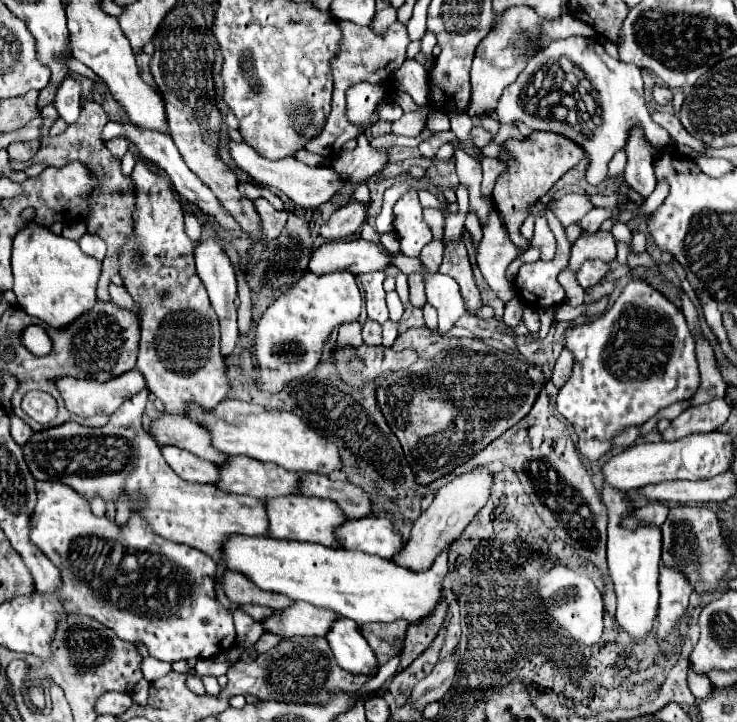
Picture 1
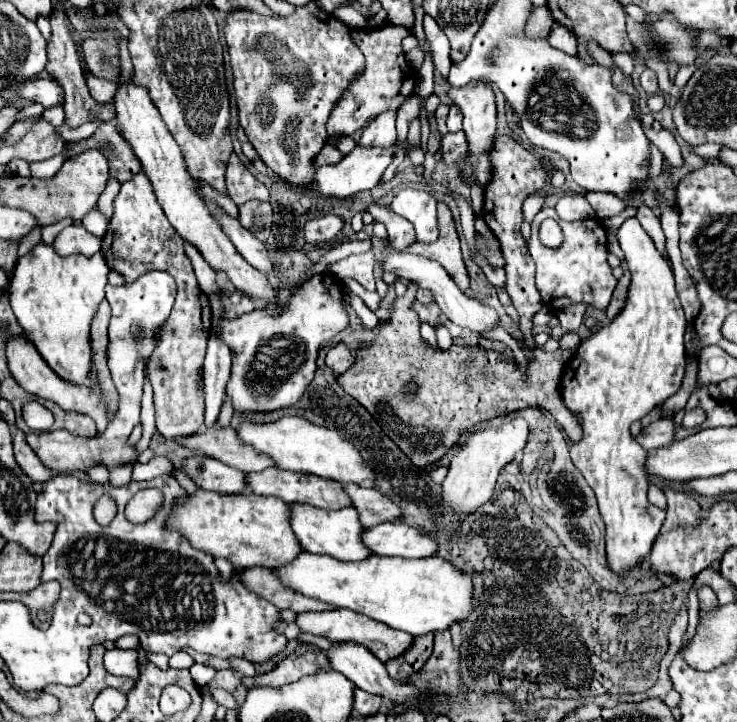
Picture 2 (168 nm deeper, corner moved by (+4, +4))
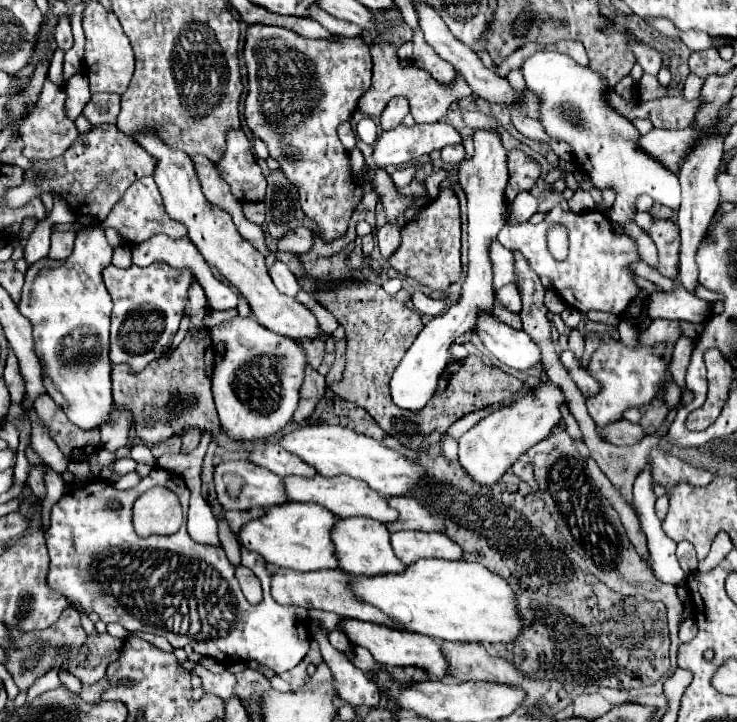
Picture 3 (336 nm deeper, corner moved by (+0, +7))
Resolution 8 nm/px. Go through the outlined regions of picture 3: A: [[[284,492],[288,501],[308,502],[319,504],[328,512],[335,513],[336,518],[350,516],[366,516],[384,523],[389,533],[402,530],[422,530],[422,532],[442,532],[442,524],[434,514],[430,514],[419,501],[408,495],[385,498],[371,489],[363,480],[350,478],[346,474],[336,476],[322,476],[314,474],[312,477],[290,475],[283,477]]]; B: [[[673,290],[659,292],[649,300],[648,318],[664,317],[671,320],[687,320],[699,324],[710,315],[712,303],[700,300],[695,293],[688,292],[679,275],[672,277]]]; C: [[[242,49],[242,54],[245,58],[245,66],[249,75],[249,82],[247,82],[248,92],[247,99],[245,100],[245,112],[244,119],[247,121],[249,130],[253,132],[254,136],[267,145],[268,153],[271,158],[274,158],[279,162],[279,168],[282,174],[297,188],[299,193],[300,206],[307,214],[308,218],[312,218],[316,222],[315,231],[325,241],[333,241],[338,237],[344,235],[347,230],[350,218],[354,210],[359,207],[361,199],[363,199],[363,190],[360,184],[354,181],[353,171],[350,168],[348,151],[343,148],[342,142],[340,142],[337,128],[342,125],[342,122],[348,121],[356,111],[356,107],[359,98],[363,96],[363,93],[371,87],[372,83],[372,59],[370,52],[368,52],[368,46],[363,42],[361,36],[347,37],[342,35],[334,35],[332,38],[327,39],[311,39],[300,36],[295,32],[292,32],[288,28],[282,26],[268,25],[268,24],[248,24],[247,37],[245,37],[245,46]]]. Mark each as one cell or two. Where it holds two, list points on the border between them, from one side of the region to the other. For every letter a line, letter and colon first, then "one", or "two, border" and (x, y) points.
A: two, border (386, 498), (386, 503), (395, 510), (397, 517), (393, 521), (386, 521), (384, 523)
B: one
C: one

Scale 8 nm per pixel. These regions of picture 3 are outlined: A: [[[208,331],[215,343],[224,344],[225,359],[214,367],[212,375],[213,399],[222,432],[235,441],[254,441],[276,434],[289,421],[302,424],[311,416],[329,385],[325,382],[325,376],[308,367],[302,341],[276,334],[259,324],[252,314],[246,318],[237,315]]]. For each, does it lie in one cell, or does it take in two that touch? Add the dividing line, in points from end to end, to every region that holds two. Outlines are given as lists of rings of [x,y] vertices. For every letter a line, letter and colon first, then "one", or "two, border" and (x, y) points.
A: two, border (307, 366), (299, 388), (297, 407), (291, 416), (292, 420)

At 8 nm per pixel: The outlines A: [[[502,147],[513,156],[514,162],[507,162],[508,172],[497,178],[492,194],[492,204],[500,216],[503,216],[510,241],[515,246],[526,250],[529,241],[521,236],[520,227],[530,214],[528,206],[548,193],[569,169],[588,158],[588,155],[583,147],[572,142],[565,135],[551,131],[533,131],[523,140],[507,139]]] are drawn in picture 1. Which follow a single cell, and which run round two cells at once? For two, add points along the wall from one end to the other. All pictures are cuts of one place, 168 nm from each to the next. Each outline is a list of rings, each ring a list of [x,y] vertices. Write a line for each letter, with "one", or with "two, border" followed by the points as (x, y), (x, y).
A: one

